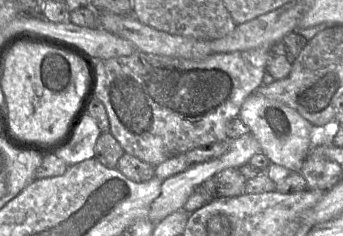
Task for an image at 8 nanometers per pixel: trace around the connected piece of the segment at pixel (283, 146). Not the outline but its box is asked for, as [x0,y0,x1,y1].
[239,93,313,172]

